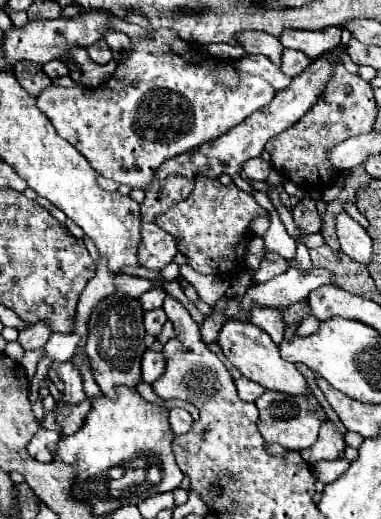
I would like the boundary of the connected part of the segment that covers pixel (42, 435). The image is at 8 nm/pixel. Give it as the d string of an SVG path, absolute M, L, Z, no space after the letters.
M39 430L33 440L27 444L27 452L31 454L31 458L35 458L37 462L53 462L55 454L53 454L53 446L59 442L59 434L51 432L51 430Z

